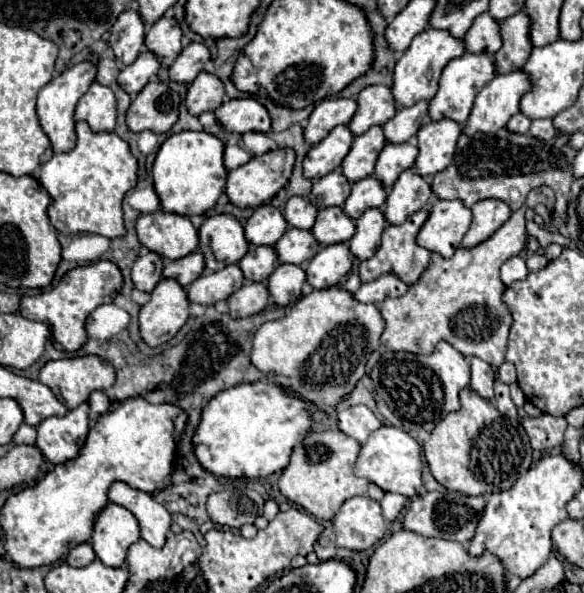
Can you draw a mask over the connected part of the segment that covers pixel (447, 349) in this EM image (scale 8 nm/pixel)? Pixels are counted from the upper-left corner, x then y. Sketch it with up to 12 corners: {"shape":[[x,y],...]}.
{"shape":[[447,341],[431,355],[389,351],[371,371],[407,431],[459,411],[469,361]]}

